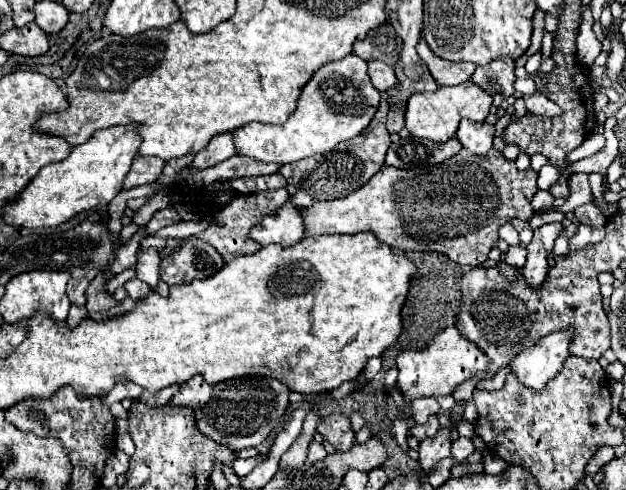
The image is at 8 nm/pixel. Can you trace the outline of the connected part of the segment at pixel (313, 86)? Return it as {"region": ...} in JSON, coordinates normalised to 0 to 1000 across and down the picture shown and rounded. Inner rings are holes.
{"region":[[[558,110],[554,122],[529,127],[510,139],[490,176],[481,188],[478,216],[449,257],[430,253],[395,253],[372,269],[379,314],[423,331],[423,322],[490,322],[500,314],[529,310],[542,290],[567,282],[605,216],[605,188],[596,180],[586,155],[586,127],[567,110]]]}

